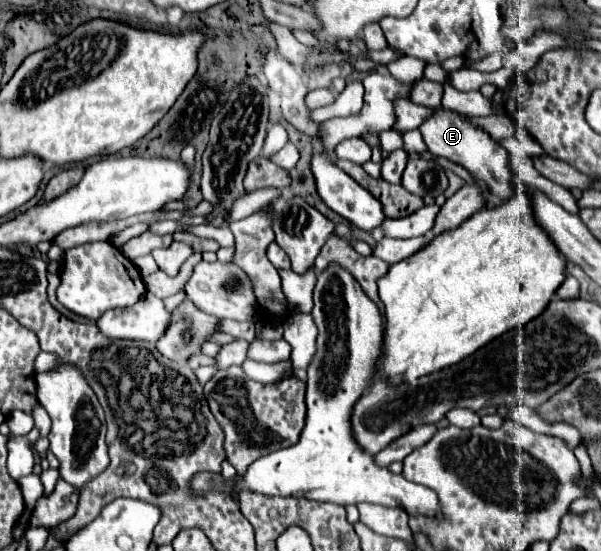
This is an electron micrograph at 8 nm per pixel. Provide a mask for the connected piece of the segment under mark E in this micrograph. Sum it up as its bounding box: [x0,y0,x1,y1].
[420,106,518,202]

